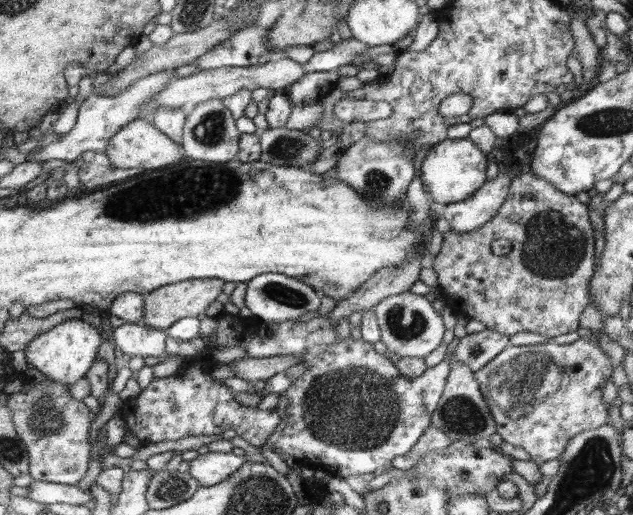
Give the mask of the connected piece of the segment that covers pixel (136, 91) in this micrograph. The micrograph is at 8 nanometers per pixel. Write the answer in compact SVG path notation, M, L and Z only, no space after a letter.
M164 70L160 74L152 74L151 77L142 78L135 85L130 85L124 92L114 96L91 94L79 106L76 124L68 134L59 136L57 142L46 146L28 156L26 161L65 160L73 162L82 153L88 151L106 152L110 139L120 133L122 127L139 118L139 109L145 102L149 102L159 90L165 88L168 83L176 79L176 70Z

